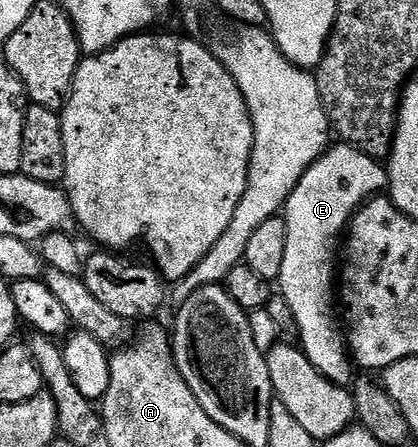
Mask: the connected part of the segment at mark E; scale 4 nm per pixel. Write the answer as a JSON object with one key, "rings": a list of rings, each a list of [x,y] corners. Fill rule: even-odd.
{"rings":[[[338,143],[326,150],[308,171],[296,183],[292,195],[286,201],[284,216],[288,227],[288,244],[284,250],[284,263],[280,266],[280,275],[276,285],[280,294],[287,300],[292,316],[299,328],[300,348],[310,360],[312,367],[320,371],[329,381],[349,386],[352,381],[352,358],[348,352],[348,342],[340,328],[340,321],[334,318],[336,309],[336,261],[334,256],[340,253],[340,238],[347,232],[354,212],[369,198],[381,194],[388,185],[388,169],[381,160],[364,155],[359,149],[348,144]]]}

